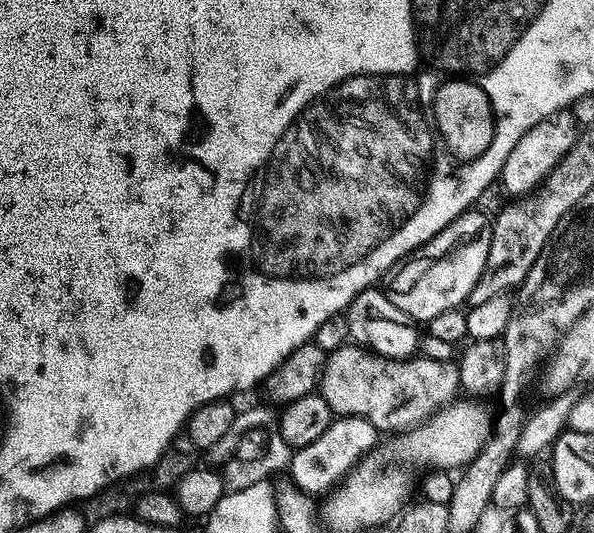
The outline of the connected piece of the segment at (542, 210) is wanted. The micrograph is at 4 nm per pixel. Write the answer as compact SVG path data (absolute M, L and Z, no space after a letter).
M566 178L562 185L554 185L554 189L538 187L529 195L519 196L511 200L514 201L511 205L506 205L499 211L498 218L495 216L490 226L488 259L484 263L480 279L476 279L476 287L472 287L470 292L470 305L484 303L487 299L492 299L492 295L509 294L529 278L534 264L547 252L554 229L560 224L562 217L570 212L573 197L573 182Z

